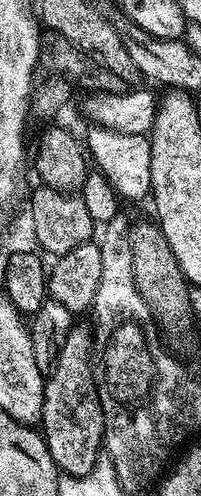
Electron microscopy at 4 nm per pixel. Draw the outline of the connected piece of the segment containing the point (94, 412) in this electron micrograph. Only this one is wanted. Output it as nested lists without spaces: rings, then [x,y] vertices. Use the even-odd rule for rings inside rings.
[[[80,323],[73,324],[57,355],[56,367],[44,382],[41,415],[44,442],[63,474],[84,477],[101,456],[104,443],[101,394],[101,386],[96,386],[96,373],[92,370],[92,333]]]

